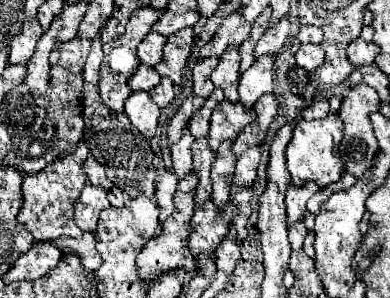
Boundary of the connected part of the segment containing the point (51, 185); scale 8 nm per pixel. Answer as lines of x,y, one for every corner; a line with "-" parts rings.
79,140
75,152
63,152
59,158
51,162
51,166
47,166
47,170
23,178
23,186
21,186
23,206
17,214
17,220
27,226
27,230
35,236
37,242
59,236
73,236
73,238
83,236
81,228
75,224
73,218
73,204
75,198
79,198
79,190
87,182
87,174
83,172
83,164
87,156
89,156
89,148
83,140

